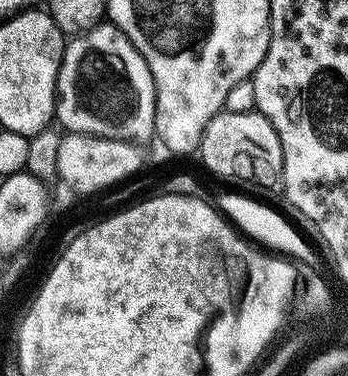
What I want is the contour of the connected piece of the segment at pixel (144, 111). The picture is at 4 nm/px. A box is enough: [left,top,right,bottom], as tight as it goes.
[55,21,155,141]

